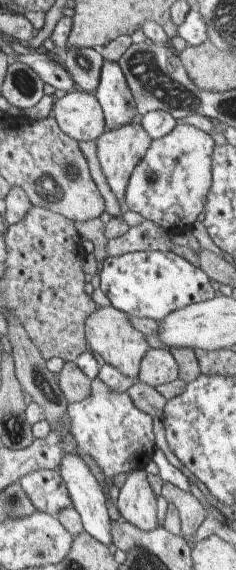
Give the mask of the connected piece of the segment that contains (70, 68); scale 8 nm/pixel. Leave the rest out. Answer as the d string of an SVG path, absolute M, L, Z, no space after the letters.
M72 46L62 56L61 63L72 76L77 90L95 92L103 66L103 58L97 48L74 48Z

